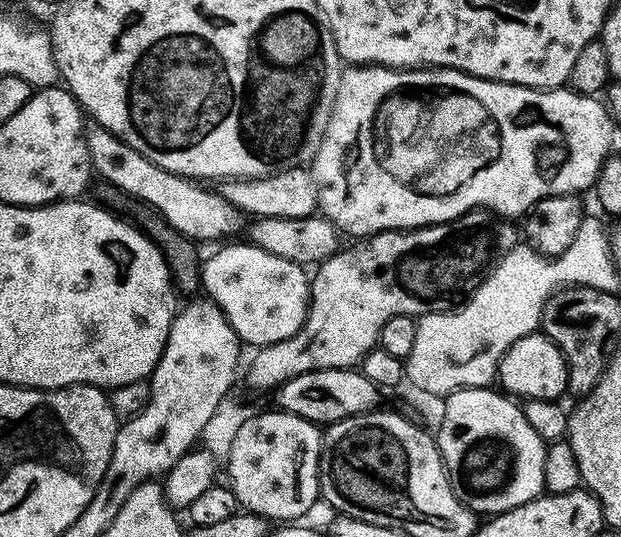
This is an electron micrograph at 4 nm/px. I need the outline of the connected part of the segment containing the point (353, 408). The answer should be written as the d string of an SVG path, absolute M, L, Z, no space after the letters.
M332 368L331 370L315 370L307 374L299 374L276 389L276 407L282 412L290 412L318 426L328 426L353 415L372 412L383 395L382 389L361 370L351 368Z

